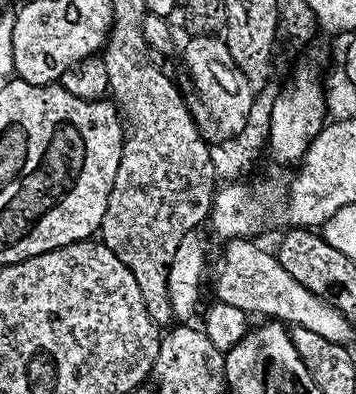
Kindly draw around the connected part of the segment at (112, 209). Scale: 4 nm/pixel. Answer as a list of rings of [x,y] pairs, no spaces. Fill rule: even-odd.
[[[113,29],[109,32],[102,50],[110,96],[126,123],[127,136],[114,186],[111,187],[110,198],[107,199],[106,214],[100,223],[99,235],[101,243],[113,250],[114,256],[134,274],[150,318],[153,318],[158,326],[164,326],[164,323],[173,319],[168,278],[174,253],[178,250],[183,235],[201,227],[200,224],[203,221],[205,223],[211,215],[212,197],[215,196],[218,181],[210,159],[209,143],[197,130],[187,101],[184,102],[181,92],[171,78],[152,64],[151,57],[152,51],[144,34],[116,36]]]

